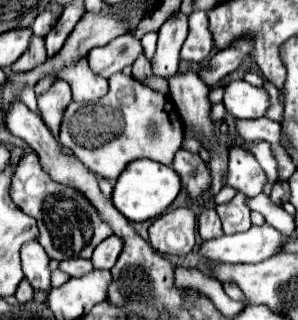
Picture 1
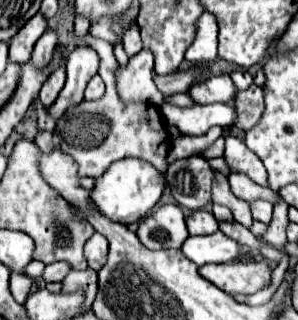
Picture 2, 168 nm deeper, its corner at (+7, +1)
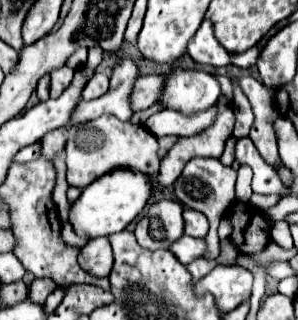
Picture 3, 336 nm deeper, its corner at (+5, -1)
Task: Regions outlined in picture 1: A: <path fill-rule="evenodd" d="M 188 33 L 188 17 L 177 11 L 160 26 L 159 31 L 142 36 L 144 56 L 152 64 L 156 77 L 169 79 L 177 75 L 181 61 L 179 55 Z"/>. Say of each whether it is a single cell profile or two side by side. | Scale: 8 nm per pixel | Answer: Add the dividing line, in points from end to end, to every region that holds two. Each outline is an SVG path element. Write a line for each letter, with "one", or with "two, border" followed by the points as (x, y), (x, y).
A: two, border (157, 31), (157, 44), (152, 56), (152, 62)

